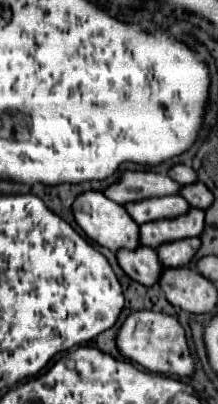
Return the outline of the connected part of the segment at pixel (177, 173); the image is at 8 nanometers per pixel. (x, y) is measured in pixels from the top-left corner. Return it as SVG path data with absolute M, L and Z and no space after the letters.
M177 164L169 170L169 176L179 182L181 186L189 186L189 184L195 184L197 182L197 172L185 164Z

